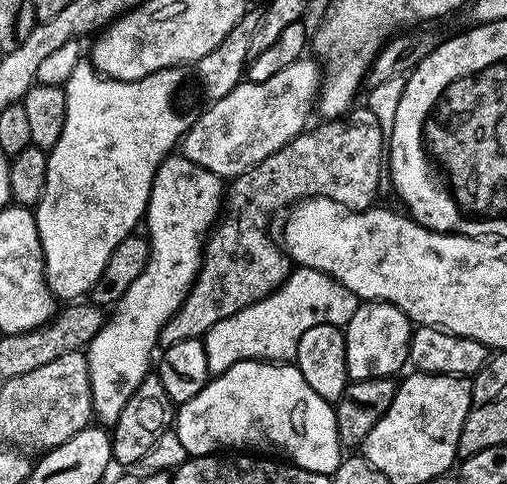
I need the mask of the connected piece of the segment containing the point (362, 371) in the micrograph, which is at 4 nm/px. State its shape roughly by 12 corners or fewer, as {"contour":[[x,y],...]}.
{"contour":[[382,300],[345,324],[350,381],[396,377],[414,325]]}

